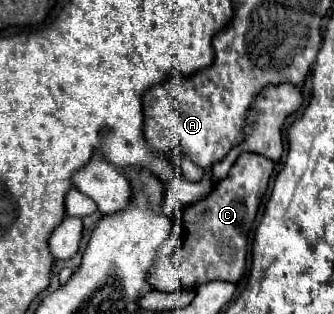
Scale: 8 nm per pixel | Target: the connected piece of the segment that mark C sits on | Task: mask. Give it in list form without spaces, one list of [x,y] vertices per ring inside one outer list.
[[[243,153],[229,175],[199,203],[185,209],[179,227],[181,235],[175,237],[167,251],[159,251],[155,265],[149,273],[149,283],[157,291],[193,289],[207,281],[239,281],[247,265],[247,239],[255,223],[261,199],[267,191],[273,173],[273,161],[257,153]]]

